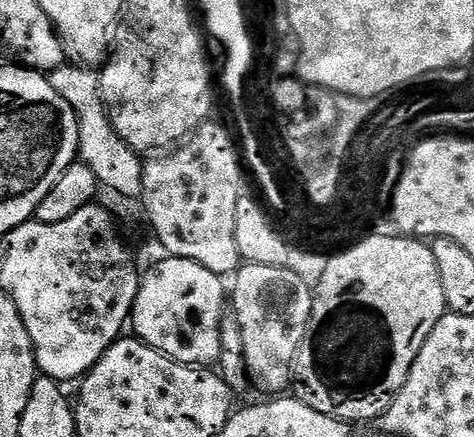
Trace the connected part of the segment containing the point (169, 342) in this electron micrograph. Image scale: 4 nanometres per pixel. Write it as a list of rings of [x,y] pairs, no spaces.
[[[162,256],[162,259],[151,268],[150,271],[141,275],[138,284],[138,295],[134,301],[132,315],[133,333],[142,342],[147,342],[156,352],[168,356],[185,366],[200,366],[210,368],[215,365],[220,356],[220,328],[224,311],[228,306],[228,290],[222,287],[223,279],[219,275],[208,272],[200,264],[183,258],[171,258]]]

